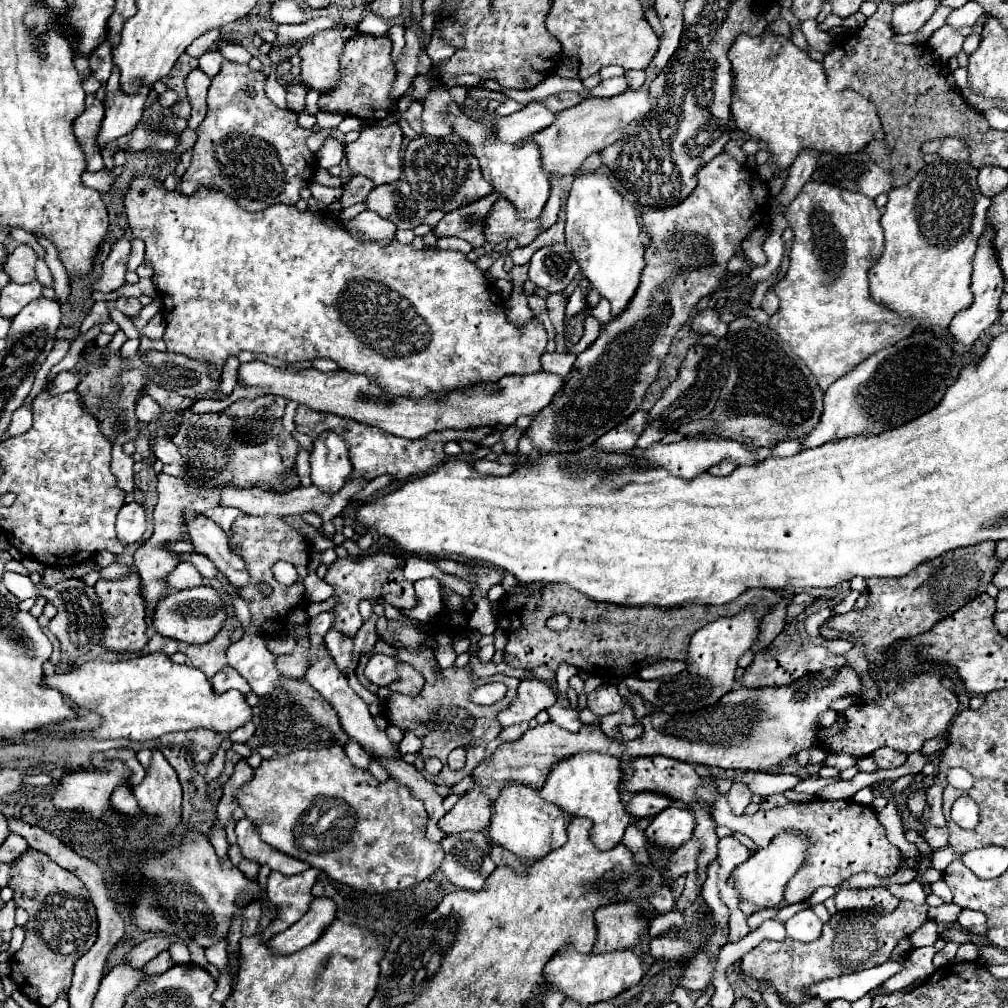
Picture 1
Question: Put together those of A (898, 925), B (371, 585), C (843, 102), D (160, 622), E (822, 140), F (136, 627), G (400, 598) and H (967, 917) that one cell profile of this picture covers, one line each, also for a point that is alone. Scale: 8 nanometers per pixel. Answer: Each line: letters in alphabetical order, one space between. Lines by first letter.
A
B
C E
D
F
G
H

